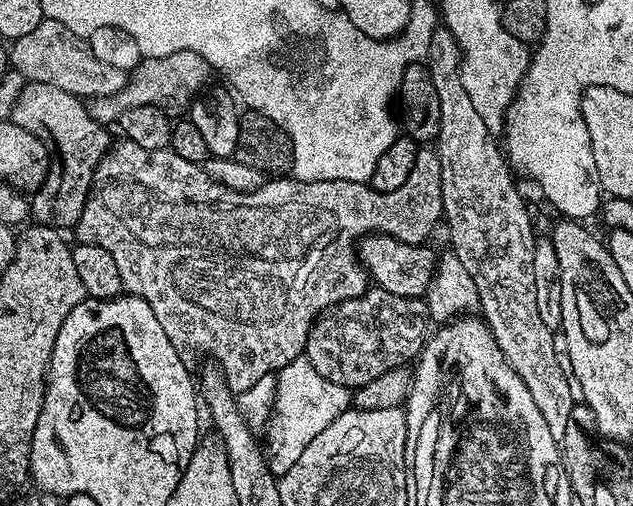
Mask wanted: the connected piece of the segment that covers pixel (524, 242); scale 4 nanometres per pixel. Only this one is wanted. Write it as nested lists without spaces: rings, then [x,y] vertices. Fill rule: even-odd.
[[[445,25],[439,26],[438,30],[432,33],[424,66],[432,77],[436,97],[440,100],[440,129],[436,150],[440,157],[440,193],[444,227],[450,230],[449,246],[464,268],[468,269],[469,276],[476,281],[480,313],[494,340],[500,346],[505,359],[516,370],[517,376],[528,387],[541,417],[551,430],[552,439],[561,443],[569,414],[572,413],[576,401],[569,390],[567,371],[562,370],[557,364],[552,342],[554,332],[544,325],[536,306],[536,285],[532,282],[532,253],[536,234],[534,235],[534,223],[530,220],[530,211],[526,208],[521,193],[514,188],[515,176],[505,154],[499,148],[498,151],[494,148],[488,125],[484,125],[480,113],[476,113],[472,100],[468,98],[468,92],[464,90],[462,55],[454,34]]]

